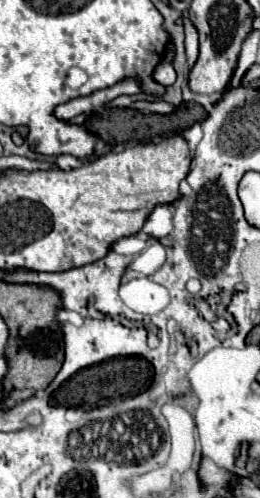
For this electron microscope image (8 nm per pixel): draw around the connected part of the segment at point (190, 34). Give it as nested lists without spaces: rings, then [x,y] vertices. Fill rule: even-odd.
[[[185,17],[183,19],[185,21],[185,49],[187,49],[187,63],[189,63],[189,67],[193,67],[193,63],[197,61],[197,49],[199,49],[199,45],[197,45],[197,31],[195,31],[195,27],[191,25],[191,21]]]

